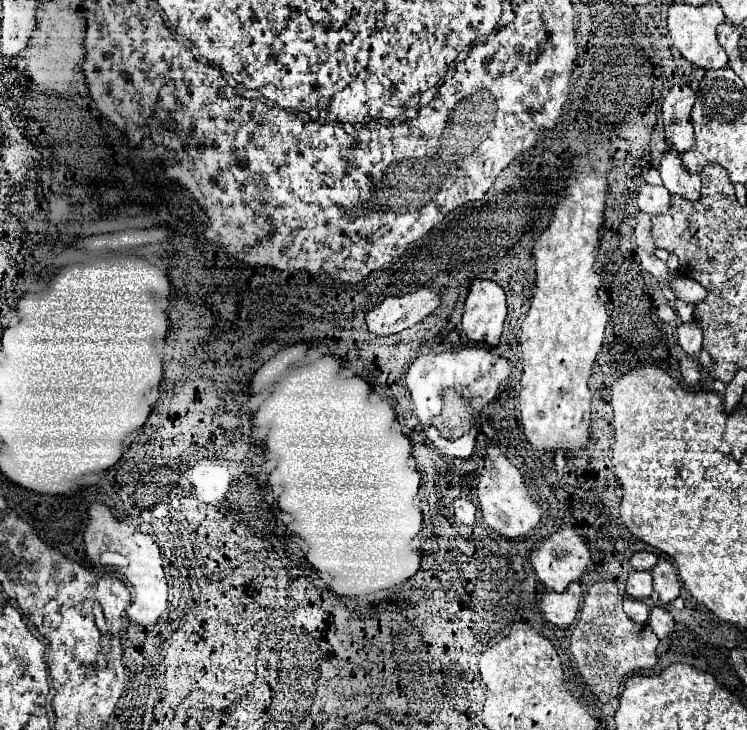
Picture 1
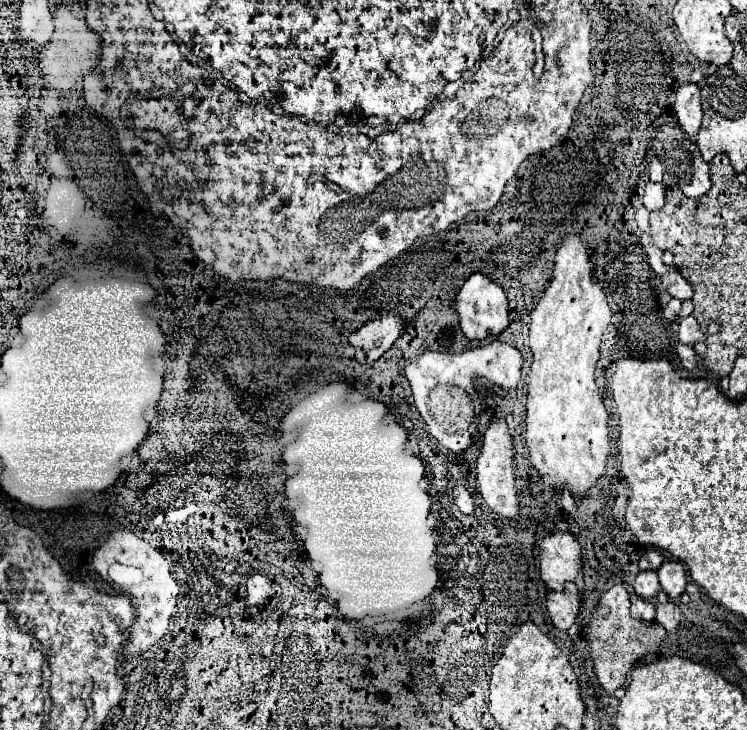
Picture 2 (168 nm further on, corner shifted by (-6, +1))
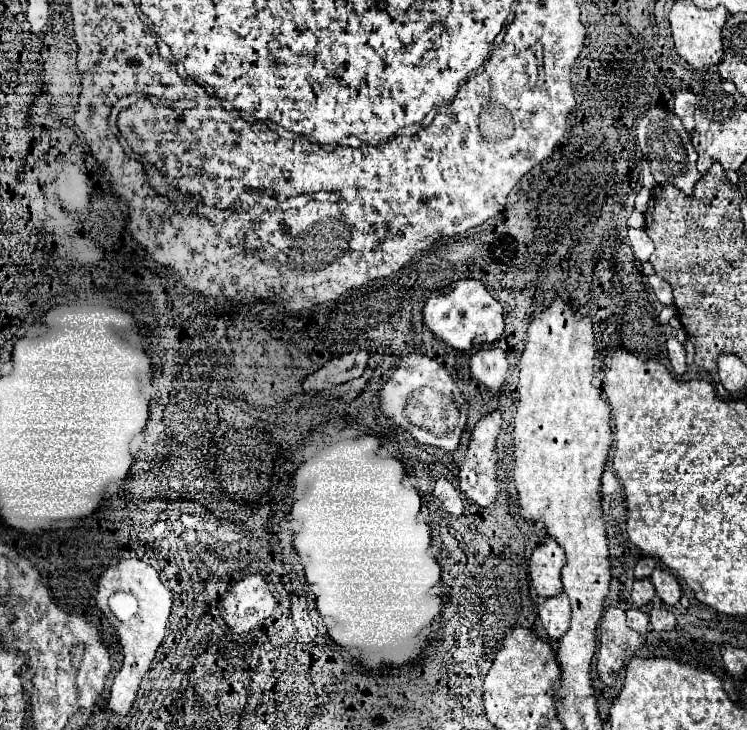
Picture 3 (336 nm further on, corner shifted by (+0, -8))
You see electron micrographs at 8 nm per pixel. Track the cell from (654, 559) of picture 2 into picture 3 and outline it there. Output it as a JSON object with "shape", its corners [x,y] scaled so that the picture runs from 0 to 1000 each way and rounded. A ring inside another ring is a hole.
{"shape":[[[857,764],[851,778],[849,778],[849,789],[851,792],[867,792],[873,786],[873,781],[878,778],[878,767],[876,764]]]}

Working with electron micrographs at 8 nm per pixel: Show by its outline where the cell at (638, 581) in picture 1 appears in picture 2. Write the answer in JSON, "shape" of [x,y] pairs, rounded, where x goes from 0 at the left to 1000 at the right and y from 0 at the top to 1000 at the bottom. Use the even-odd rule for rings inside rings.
{"shape":[[[857,782],[851,796],[849,796],[849,810],[862,821],[881,815],[884,799],[881,799],[881,790],[878,790],[878,782]]]}

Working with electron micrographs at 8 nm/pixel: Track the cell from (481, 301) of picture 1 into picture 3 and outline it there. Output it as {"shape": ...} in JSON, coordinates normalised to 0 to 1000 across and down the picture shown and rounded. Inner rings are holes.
{"shape":[[[613,384],[594,400],[584,400],[570,408],[565,422],[565,436],[570,449],[597,474],[608,479],[629,479],[637,466],[661,468],[675,455],[672,416],[656,405],[643,384]]]}

